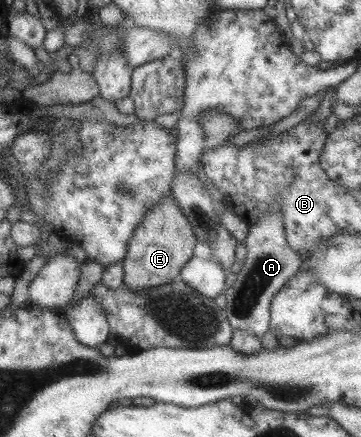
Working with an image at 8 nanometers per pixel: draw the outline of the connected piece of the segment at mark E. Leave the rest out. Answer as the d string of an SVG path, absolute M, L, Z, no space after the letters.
M172 195L163 198L159 205L147 211L141 225L134 230L127 247L127 256L122 260L124 286L129 291L145 291L178 280L181 269L193 257L196 236L185 214L179 209Z

